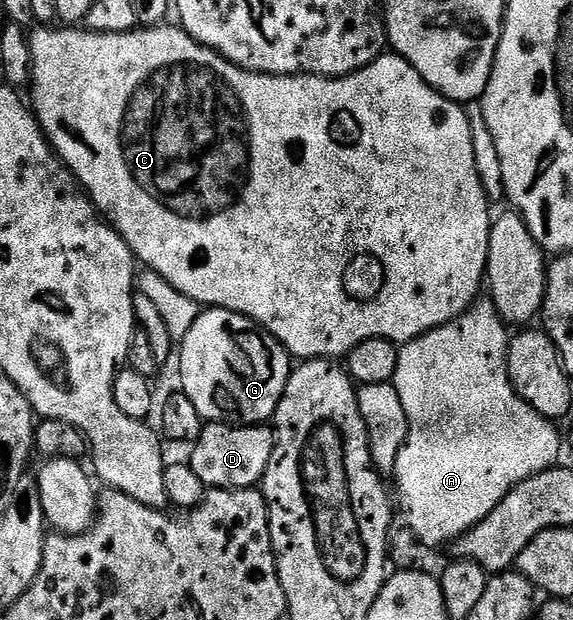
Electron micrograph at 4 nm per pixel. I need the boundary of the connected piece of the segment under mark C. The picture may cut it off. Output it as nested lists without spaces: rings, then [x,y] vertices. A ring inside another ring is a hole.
[[[171,25],[136,28],[127,34],[98,34],[86,28],[59,28],[63,30],[35,28],[29,34],[31,39],[30,109],[55,153],[70,168],[71,175],[83,187],[83,193],[91,199],[91,203],[109,225],[123,237],[131,253],[146,269],[165,276],[165,280],[169,280],[169,284],[173,284],[177,292],[189,296],[199,303],[200,307],[237,312],[253,320],[259,325],[259,329],[273,335],[295,360],[343,360],[353,348],[357,348],[357,344],[374,338],[384,338],[396,344],[412,342],[414,338],[420,338],[425,332],[441,324],[449,324],[449,320],[461,316],[475,303],[475,299],[480,297],[485,286],[493,213],[491,214],[491,206],[487,203],[487,190],[483,187],[483,178],[479,175],[479,162],[475,159],[475,134],[471,131],[471,122],[467,119],[466,112],[463,111],[466,109],[460,103],[450,102],[445,95],[438,94],[423,79],[421,72],[413,68],[409,60],[405,60],[394,52],[384,52],[365,68],[355,70],[352,74],[344,74],[342,78],[321,78],[318,74],[258,74],[233,64],[228,58],[222,58],[217,51],[193,40],[193,36],[189,36],[182,25]]]

